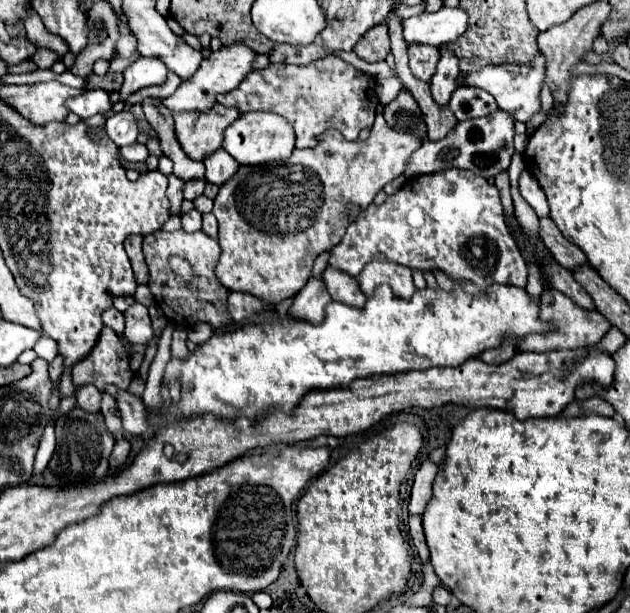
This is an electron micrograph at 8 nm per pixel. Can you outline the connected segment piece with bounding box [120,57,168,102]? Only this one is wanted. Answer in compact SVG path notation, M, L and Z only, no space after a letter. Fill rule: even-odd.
M140 57L124 71L120 97L123 102L126 102L130 93L150 87L150 85L162 85L166 83L166 77L168 77L168 69L160 59Z

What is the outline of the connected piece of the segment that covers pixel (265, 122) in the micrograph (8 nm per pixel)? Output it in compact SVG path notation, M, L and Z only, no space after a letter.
M242 113L238 121L234 121L224 131L222 147L240 163L240 165L262 165L268 161L286 161L294 149L294 131L286 119L276 113Z

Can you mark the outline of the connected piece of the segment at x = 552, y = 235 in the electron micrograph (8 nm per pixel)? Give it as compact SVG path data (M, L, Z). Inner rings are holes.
M546 217L546 219L540 219L540 235L542 235L546 247L552 251L554 259L556 259L562 267L574 271L574 269L578 269L578 267L582 267L582 265L588 263L584 251L580 251L578 247L574 247L574 243L570 243L570 241L558 231L558 227L554 225L554 221L550 221L548 217Z

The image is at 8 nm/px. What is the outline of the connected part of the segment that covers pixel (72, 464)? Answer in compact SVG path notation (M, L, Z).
M74 407L70 413L60 415L56 421L56 451L48 463L50 473L60 481L62 487L84 487L98 483L108 473L108 457L114 447L114 437L106 429L100 413L84 411Z

